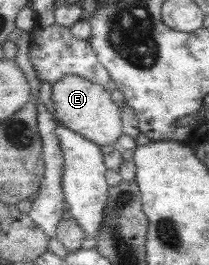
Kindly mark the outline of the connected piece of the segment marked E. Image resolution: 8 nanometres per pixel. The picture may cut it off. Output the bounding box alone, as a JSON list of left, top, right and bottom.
[52,75,124,148]

